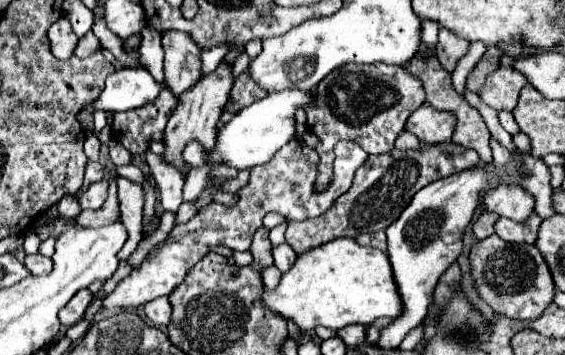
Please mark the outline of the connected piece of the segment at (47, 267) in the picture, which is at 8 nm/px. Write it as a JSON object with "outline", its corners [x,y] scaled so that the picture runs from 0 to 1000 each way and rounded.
{"outline":[[[65,710],[65,715],[51,715],[44,727],[44,749],[55,761],[55,772],[73,777],[73,772],[87,772],[94,761],[94,732]]]}

